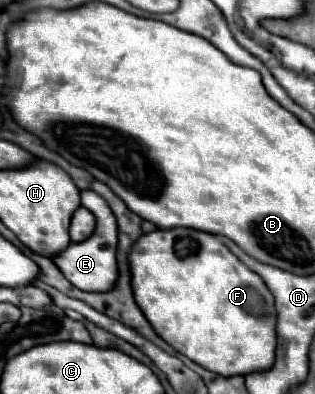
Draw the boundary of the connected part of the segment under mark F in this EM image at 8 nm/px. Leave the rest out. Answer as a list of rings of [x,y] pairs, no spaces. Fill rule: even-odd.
[[[157,229],[135,247],[131,247],[131,287],[135,301],[155,333],[167,341],[175,351],[199,363],[207,371],[219,375],[247,375],[251,371],[265,371],[275,361],[275,307],[273,295],[265,287],[263,279],[249,271],[215,235],[195,229]]]

